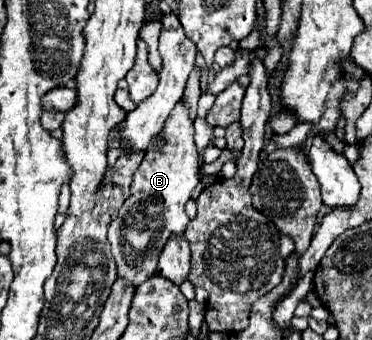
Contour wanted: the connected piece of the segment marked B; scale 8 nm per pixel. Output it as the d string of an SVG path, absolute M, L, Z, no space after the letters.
M181 100L171 118L165 122L163 138L167 140L163 150L149 146L141 166L137 168L131 184L131 196L123 202L117 218L109 226L109 242L113 256L117 260L119 276L129 284L139 286L157 270L157 258L171 234L183 234L189 216L185 214L185 204L191 198L191 192L199 184L201 158L193 140L193 120L189 118L189 106Z

